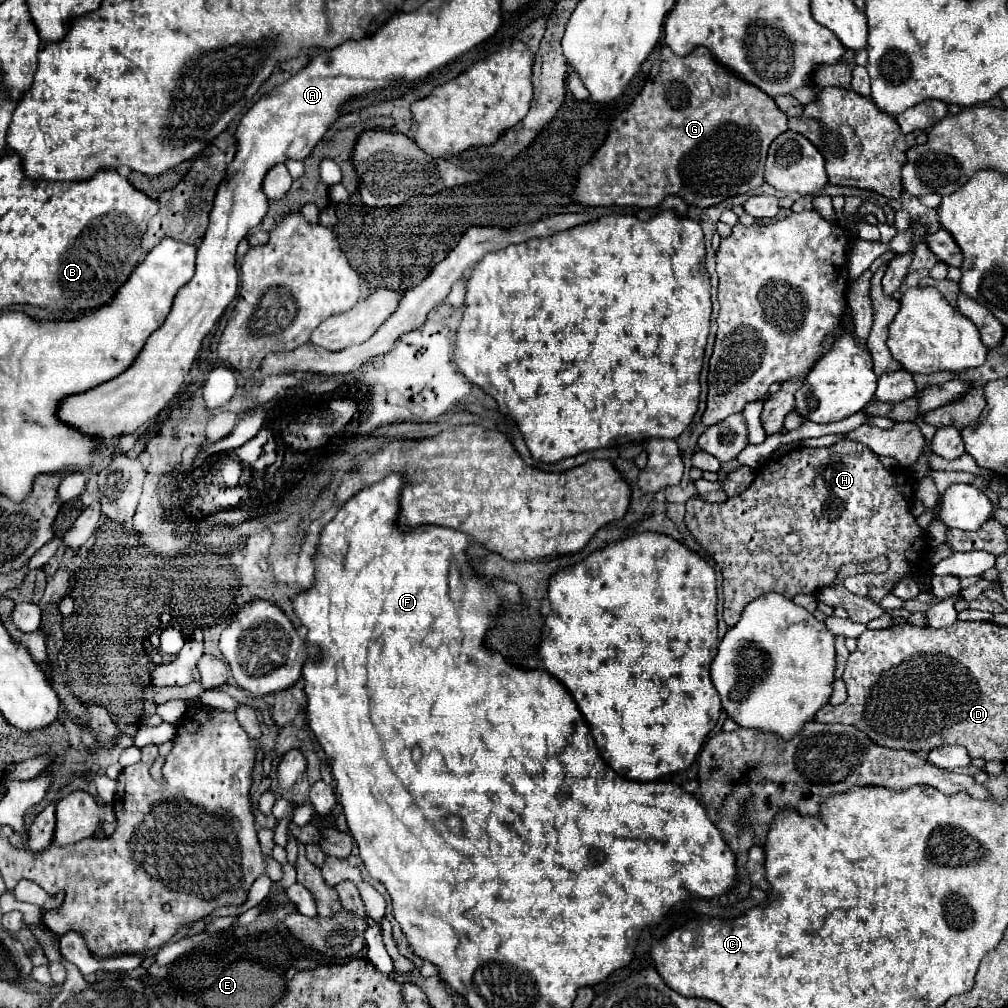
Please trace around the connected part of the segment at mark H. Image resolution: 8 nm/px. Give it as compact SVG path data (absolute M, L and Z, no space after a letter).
M843 439L831 447L811 449L797 447L777 461L767 461L755 469L753 483L725 503L707 503L697 495L685 503L685 525L693 539L717 561L723 573L723 619L733 627L745 605L755 597L775 591L787 599L797 593L815 593L835 581L843 563L863 563L885 555L889 569L885 573L861 573L843 581L843 587L855 595L869 595L869 587L881 587L891 581L893 585L903 579L923 553L929 549L923 541L925 533L909 513L909 499L913 495L915 477L907 469L889 471L881 465L879 457L869 447Z

